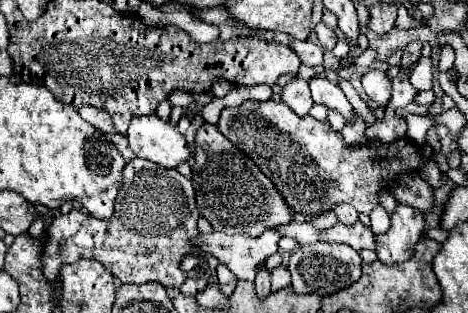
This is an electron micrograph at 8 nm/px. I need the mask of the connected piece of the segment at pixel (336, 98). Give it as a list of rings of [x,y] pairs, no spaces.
[[[309,78],[309,88],[313,94],[315,104],[325,104],[327,108],[335,108],[343,114],[345,122],[349,122],[353,118],[353,108],[347,102],[343,90],[339,88],[339,84],[327,80],[327,78]]]

